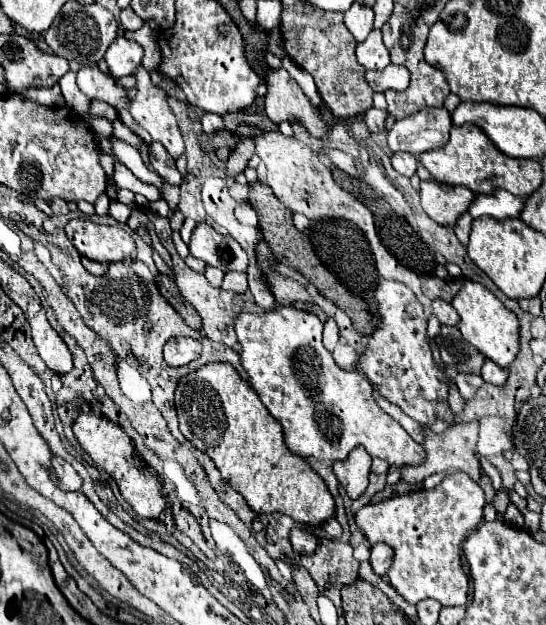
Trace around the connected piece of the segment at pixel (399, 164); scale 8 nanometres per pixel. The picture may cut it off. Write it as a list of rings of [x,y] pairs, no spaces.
[[[393,152],[391,154],[391,164],[399,174],[411,178],[415,174],[415,168],[417,168],[417,158],[407,154],[407,152]]]

